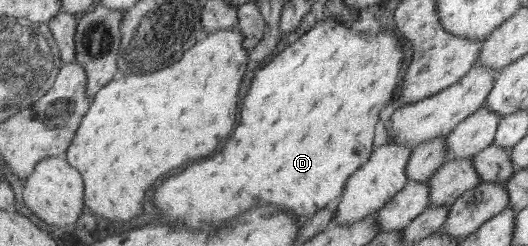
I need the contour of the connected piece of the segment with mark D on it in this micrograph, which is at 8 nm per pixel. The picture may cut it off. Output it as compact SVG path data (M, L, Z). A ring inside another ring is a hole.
M337 16L319 21L309 32L290 43L288 47L271 59L265 67L256 71L255 80L252 79L251 92L245 98L245 104L241 110L241 126L237 126L231 140L225 144L225 148L219 154L211 156L209 160L197 162L197 164L189 166L185 172L165 180L155 192L155 198L153 198L155 206L161 210L161 214L167 218L169 224L187 224L193 228L201 228L203 224L211 224L213 228L217 228L217 226L225 224L227 220L233 220L239 214L243 214L245 210L253 208L255 204L277 204L281 210L295 212L301 220L309 218L311 214L315 214L315 212L319 212L329 205L335 205L344 193L349 178L372 158L375 130L377 130L377 125L381 120L381 110L383 110L383 106L387 106L395 98L395 92L403 80L404 70L407 68L407 66L403 68L403 58L405 58L405 50L409 49L403 48L403 44L406 42L397 39L395 32L388 29L379 30L376 34L353 33L351 27L347 27L344 20Z

